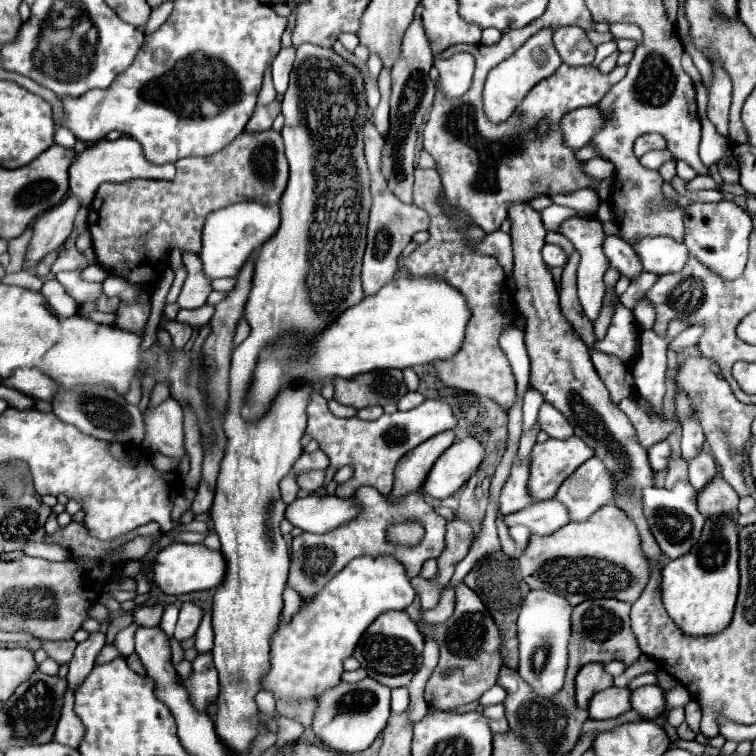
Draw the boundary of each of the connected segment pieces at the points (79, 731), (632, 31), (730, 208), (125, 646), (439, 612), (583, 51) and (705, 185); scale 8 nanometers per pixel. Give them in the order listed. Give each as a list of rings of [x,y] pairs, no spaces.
[[[67,691],[65,705],[63,705],[63,711],[61,711],[61,719],[59,719],[57,731],[55,731],[55,741],[69,745],[69,747],[79,747],[85,729],[83,729],[81,719],[73,711],[73,701],[75,701],[73,693]]]
[[[613,23],[611,25],[611,33],[615,35],[615,39],[633,39],[637,45],[643,39],[641,29],[635,27],[635,25],[627,25],[627,23]]]
[[[725,199],[719,203],[691,203],[683,211],[683,221],[685,245],[695,259],[703,261],[703,265],[719,273],[723,279],[737,279],[743,273],[749,255],[749,233],[753,231],[753,223],[747,211]]]
[[[137,623],[129,625],[127,629],[123,629],[117,639],[115,639],[115,647],[119,649],[119,653],[125,657],[125,655],[131,655],[133,653],[133,635],[140,626]]]
[[[445,587],[439,605],[437,605],[435,609],[423,613],[425,623],[429,623],[429,625],[439,625],[439,623],[447,621],[447,619],[451,617],[451,613],[453,613],[453,605],[455,605],[455,593],[453,593],[451,587]]]
[[[559,27],[553,35],[553,43],[567,65],[591,65],[595,59],[595,45],[587,39],[581,27]]]
[[[707,175],[707,177],[695,177],[693,181],[689,181],[689,189],[697,191],[697,189],[717,189],[717,183]]]

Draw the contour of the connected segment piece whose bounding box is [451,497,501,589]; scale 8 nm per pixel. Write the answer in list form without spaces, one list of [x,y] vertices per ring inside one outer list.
[[[489,497],[489,507],[487,507],[487,513],[485,513],[485,519],[481,521],[481,531],[469,551],[469,555],[457,565],[455,569],[455,575],[451,579],[451,587],[455,589],[457,583],[463,583],[465,575],[483,559],[487,557],[489,553],[495,553],[501,549],[501,543],[499,543],[499,537],[497,537],[497,525],[495,525],[495,519],[497,519],[497,511],[499,511],[499,505],[497,501],[493,501]]]

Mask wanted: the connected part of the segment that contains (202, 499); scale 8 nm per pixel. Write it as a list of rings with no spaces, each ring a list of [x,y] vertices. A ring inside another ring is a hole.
[[[199,483],[199,489],[197,489],[197,497],[193,501],[193,507],[191,511],[195,515],[201,515],[201,513],[207,513],[211,509],[211,503],[213,503],[213,493],[209,491],[209,487],[205,483]]]

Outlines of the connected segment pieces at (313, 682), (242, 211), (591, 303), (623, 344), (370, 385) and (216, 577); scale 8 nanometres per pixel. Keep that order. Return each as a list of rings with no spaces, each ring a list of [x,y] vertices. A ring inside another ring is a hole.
[[[391,555],[379,557],[359,557],[351,561],[343,571],[339,571],[309,603],[301,605],[301,611],[291,619],[291,623],[279,623],[279,629],[273,637],[271,645],[271,673],[263,681],[263,689],[275,693],[275,697],[295,697],[295,699],[315,699],[323,689],[335,687],[341,681],[343,659],[353,655],[353,649],[365,629],[385,611],[403,611],[415,599],[415,589],[411,587],[411,579],[407,577],[405,567]]]
[[[257,201],[235,203],[207,215],[203,229],[203,249],[199,253],[203,261],[203,271],[211,279],[237,277],[245,261],[277,233],[279,223],[279,205],[259,205]]]
[[[569,217],[569,219],[565,219],[559,225],[557,233],[565,235],[575,245],[575,249],[581,253],[577,269],[577,295],[581,305],[583,305],[583,309],[585,309],[585,315],[594,322],[599,315],[599,309],[601,309],[601,303],[603,303],[603,295],[605,295],[603,275],[605,275],[605,271],[609,267],[609,261],[607,261],[607,257],[603,253],[605,233],[603,233],[601,221],[597,217]]]
[[[619,301],[609,331],[601,341],[597,341],[597,349],[619,357],[625,365],[631,365],[637,359],[639,329],[635,325],[635,317],[631,317],[631,309],[623,307]]]
[[[383,369],[383,371],[371,371],[363,373],[351,379],[335,377],[335,401],[341,405],[349,405],[355,409],[397,403],[405,393],[407,385],[403,381],[401,369]]]
[[[173,543],[157,555],[153,569],[155,569],[155,583],[161,591],[165,591],[167,595],[181,595],[181,593],[219,587],[225,577],[225,559],[221,551],[207,549],[205,545]]]

